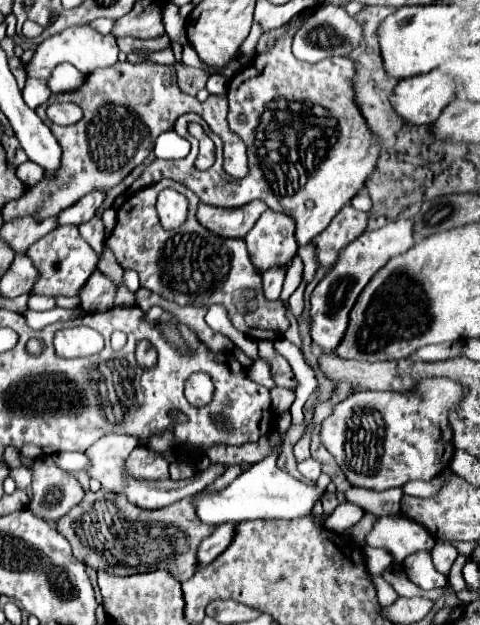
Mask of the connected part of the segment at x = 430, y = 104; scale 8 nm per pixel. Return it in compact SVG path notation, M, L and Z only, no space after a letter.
M440 70L404 78L394 88L390 102L404 124L432 124L442 108L454 100L454 80Z

